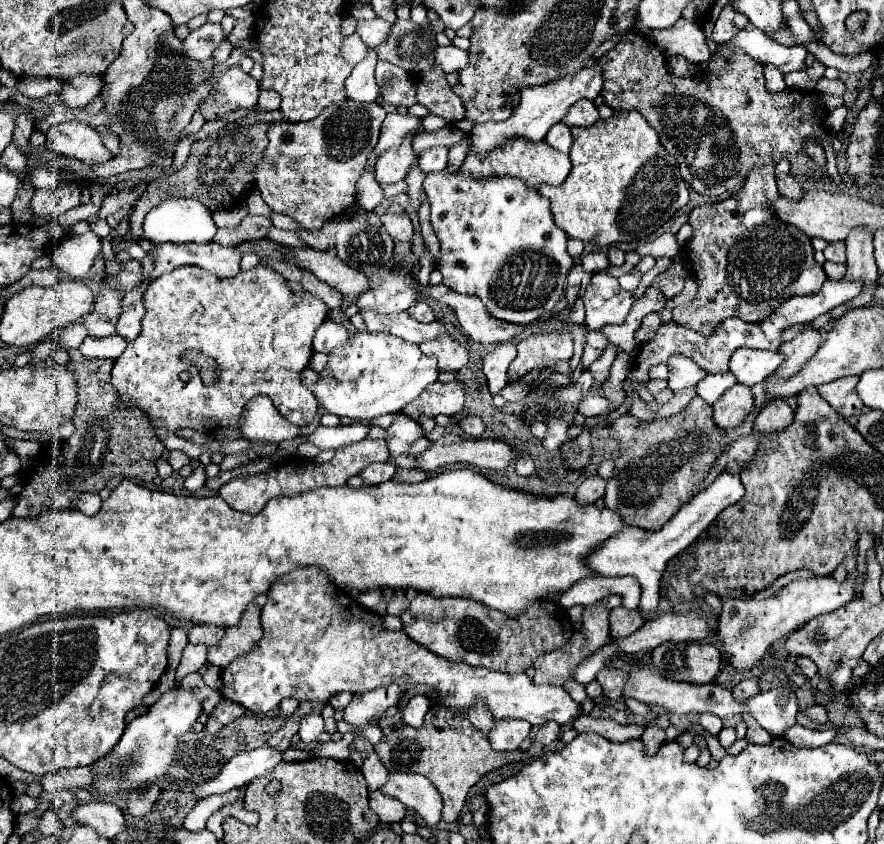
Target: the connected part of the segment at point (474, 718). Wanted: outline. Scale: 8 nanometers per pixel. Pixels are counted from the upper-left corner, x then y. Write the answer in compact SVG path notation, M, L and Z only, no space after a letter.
M481 700L471 706L471 710L469 710L469 720L475 724L475 728L479 728L479 730L485 732L485 734L487 734L487 732L493 728L493 724L495 724L489 708L487 708Z

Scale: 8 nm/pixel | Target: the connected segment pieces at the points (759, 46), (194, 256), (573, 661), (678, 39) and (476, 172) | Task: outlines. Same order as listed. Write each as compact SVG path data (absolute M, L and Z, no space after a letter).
M747 26L739 34L733 36L733 40L725 46L719 46L715 54L721 54L723 48L733 48L733 50L743 50L747 52L753 60L761 64L773 64L777 66L783 74L789 72L799 72L805 70L805 56L807 50L805 46L781 46L773 40L769 40L759 28Z
M217 242L161 244L161 246L155 246L155 250L157 250L157 256L155 256L153 278L181 266L201 266L221 278L237 276L241 270L241 252L233 246L223 248Z
M599 600L591 606L585 606L583 610L583 626L579 632L575 632L567 644L563 648L557 648L553 652L547 652L543 656L539 656L535 662L533 662L533 668L535 668L535 676L533 676L533 682L535 684L557 684L557 686L563 686L567 678L571 678L573 670L577 668L577 664L587 658L589 654L593 654L595 650L599 650L601 646L609 644L611 642L611 636L609 636L609 612L611 608Z
M681 18L675 28L653 30L651 38L667 58L685 56L689 62L701 64L707 62L711 56L703 28L687 18Z
M511 138L505 144L493 148L489 154L469 154L461 166L463 172L467 172L469 176L515 176L525 180L531 188L537 188L539 184L551 184L551 186L559 186L569 170L571 170L571 158L569 154L563 154L555 148L551 148L545 140L539 142L531 142L527 138Z

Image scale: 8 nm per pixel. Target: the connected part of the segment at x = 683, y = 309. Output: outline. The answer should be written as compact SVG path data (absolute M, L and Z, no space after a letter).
M759 162L747 174L741 190L735 192L731 198L717 204L695 206L691 210L689 224L693 228L693 236L683 246L683 260L699 290L691 302L673 308L673 320L677 324L701 336L711 336L717 324L727 318L739 318L757 324L767 320L767 316L771 316L775 308L779 308L785 302L785 298L815 294L821 290L827 276L821 264L817 264L813 258L811 238L795 226L783 224L781 220L775 220L775 216L771 216L771 200L775 196L779 196L775 184L775 164Z

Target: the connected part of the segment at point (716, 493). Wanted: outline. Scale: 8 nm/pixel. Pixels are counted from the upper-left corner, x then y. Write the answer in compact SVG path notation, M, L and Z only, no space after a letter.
M719 474L715 482L701 494L693 496L659 532L645 532L641 528L627 526L607 538L603 544L593 548L585 558L583 564L597 576L635 576L643 588L643 600L639 610L645 614L645 618L651 618L657 610L657 604L661 600L659 594L659 582L665 572L665 566L671 558L679 556L685 548L689 548L705 530L707 526L723 512L725 508L737 504L743 498L745 490L739 480L739 476L731 474Z

